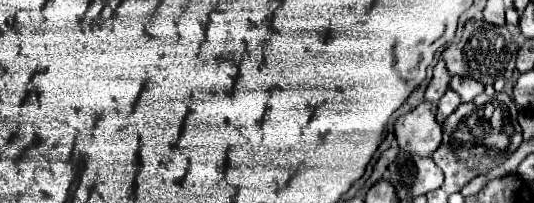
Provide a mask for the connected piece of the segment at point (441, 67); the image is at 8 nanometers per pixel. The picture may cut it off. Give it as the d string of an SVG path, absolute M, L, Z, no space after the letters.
M438 61L434 67L434 77L426 89L426 99L430 103L438 103L438 99L446 93L448 85L450 85L450 73L448 73L444 61Z

